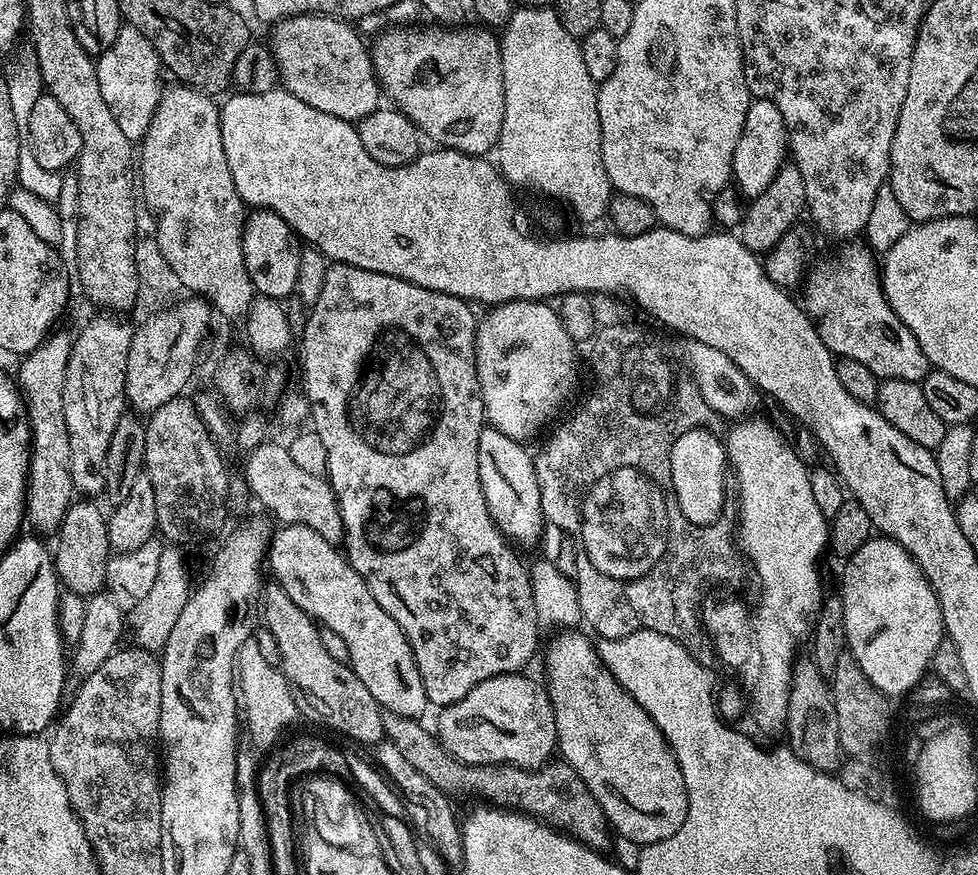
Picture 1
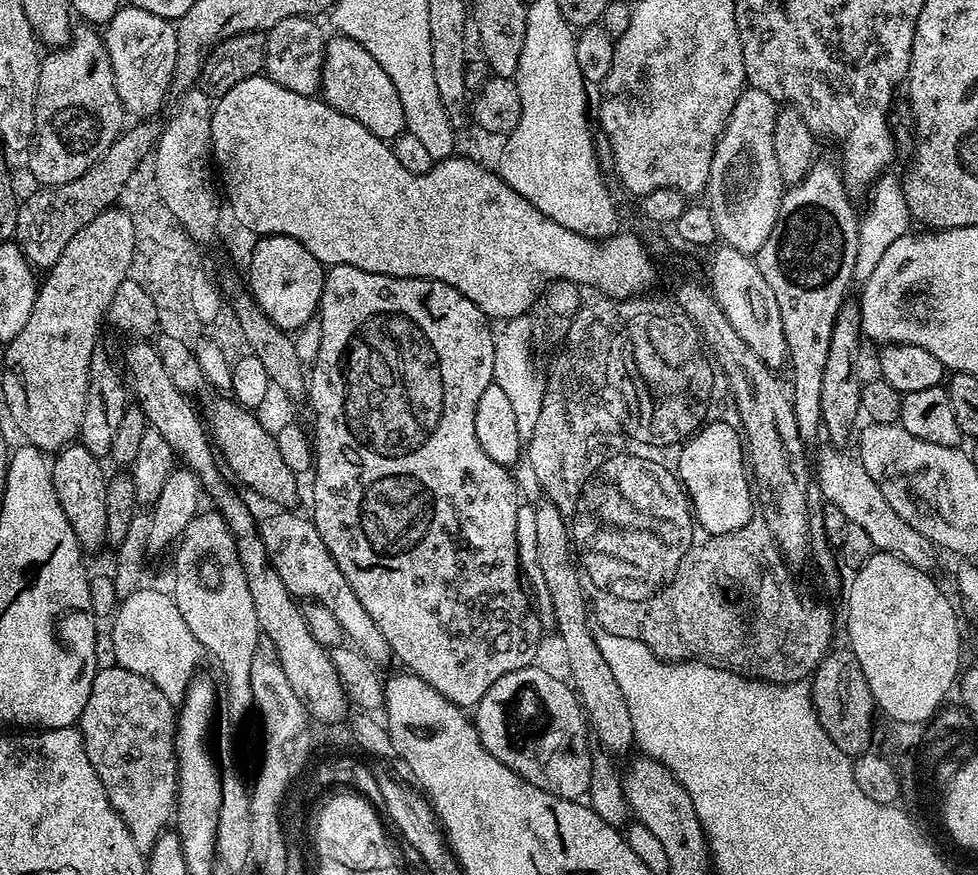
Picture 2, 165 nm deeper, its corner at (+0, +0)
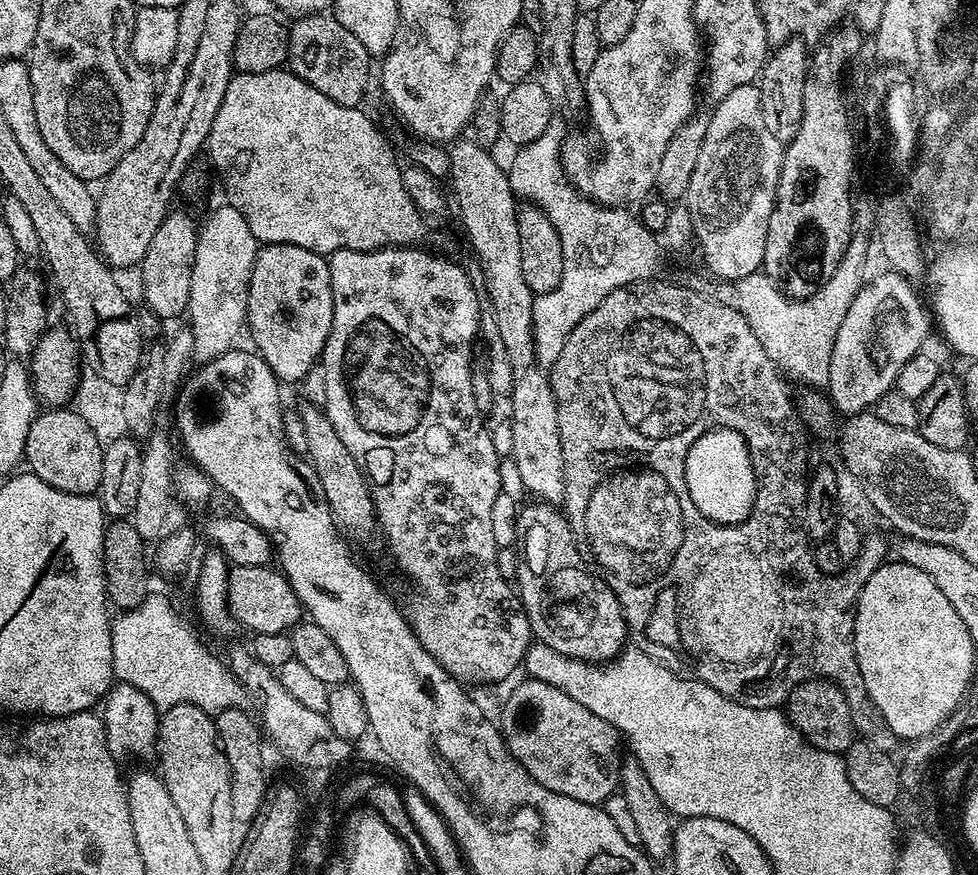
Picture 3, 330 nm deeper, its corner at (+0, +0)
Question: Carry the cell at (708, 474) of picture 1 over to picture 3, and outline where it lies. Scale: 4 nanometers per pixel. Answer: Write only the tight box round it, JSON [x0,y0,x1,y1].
[684,427,756,524]

